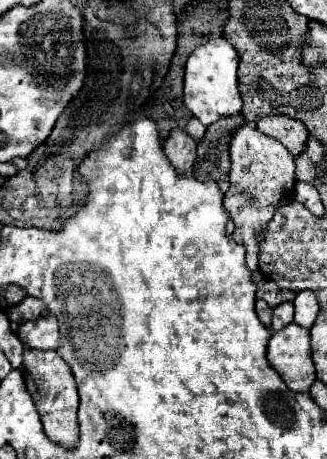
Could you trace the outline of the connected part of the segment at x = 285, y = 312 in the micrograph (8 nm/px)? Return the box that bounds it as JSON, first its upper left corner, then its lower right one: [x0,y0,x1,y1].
[271,302,293,332]

